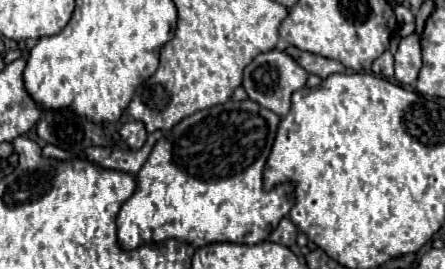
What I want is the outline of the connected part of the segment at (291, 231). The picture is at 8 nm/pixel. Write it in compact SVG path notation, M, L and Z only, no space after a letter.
M286 216L286 218L280 220L278 228L270 234L268 240L270 240L270 242L278 242L278 244L282 244L282 246L292 246L292 244L296 242L296 226L294 226L292 220Z

